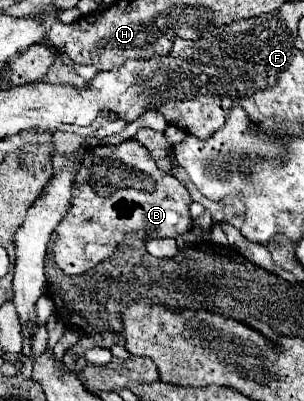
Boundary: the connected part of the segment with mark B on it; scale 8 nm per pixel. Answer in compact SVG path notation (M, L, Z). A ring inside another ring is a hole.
M136 140L122 142L118 146L96 146L86 150L82 158L82 166L76 174L76 182L72 188L72 210L56 228L56 242L54 242L54 262L66 274L84 274L86 270L94 268L98 262L112 256L112 252L128 238L138 240L152 240L152 238L178 238L180 234L188 232L192 226L190 218L190 204L192 198L188 190L174 178L158 170L154 158L142 144Z

